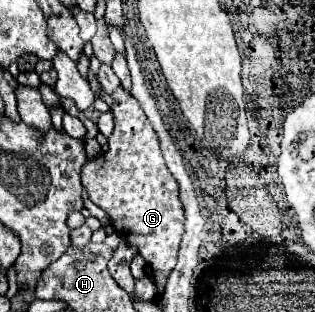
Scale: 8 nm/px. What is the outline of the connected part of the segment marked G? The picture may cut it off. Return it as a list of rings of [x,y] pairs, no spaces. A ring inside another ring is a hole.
[[[123,88],[113,92],[115,130],[109,136],[109,150],[85,162],[81,182],[99,208],[109,214],[109,220],[120,236],[138,248],[138,253],[153,268],[157,292],[163,294],[167,272],[175,268],[175,254],[183,236],[183,204],[179,200],[179,184],[167,170],[159,140],[151,128],[139,102]]]

